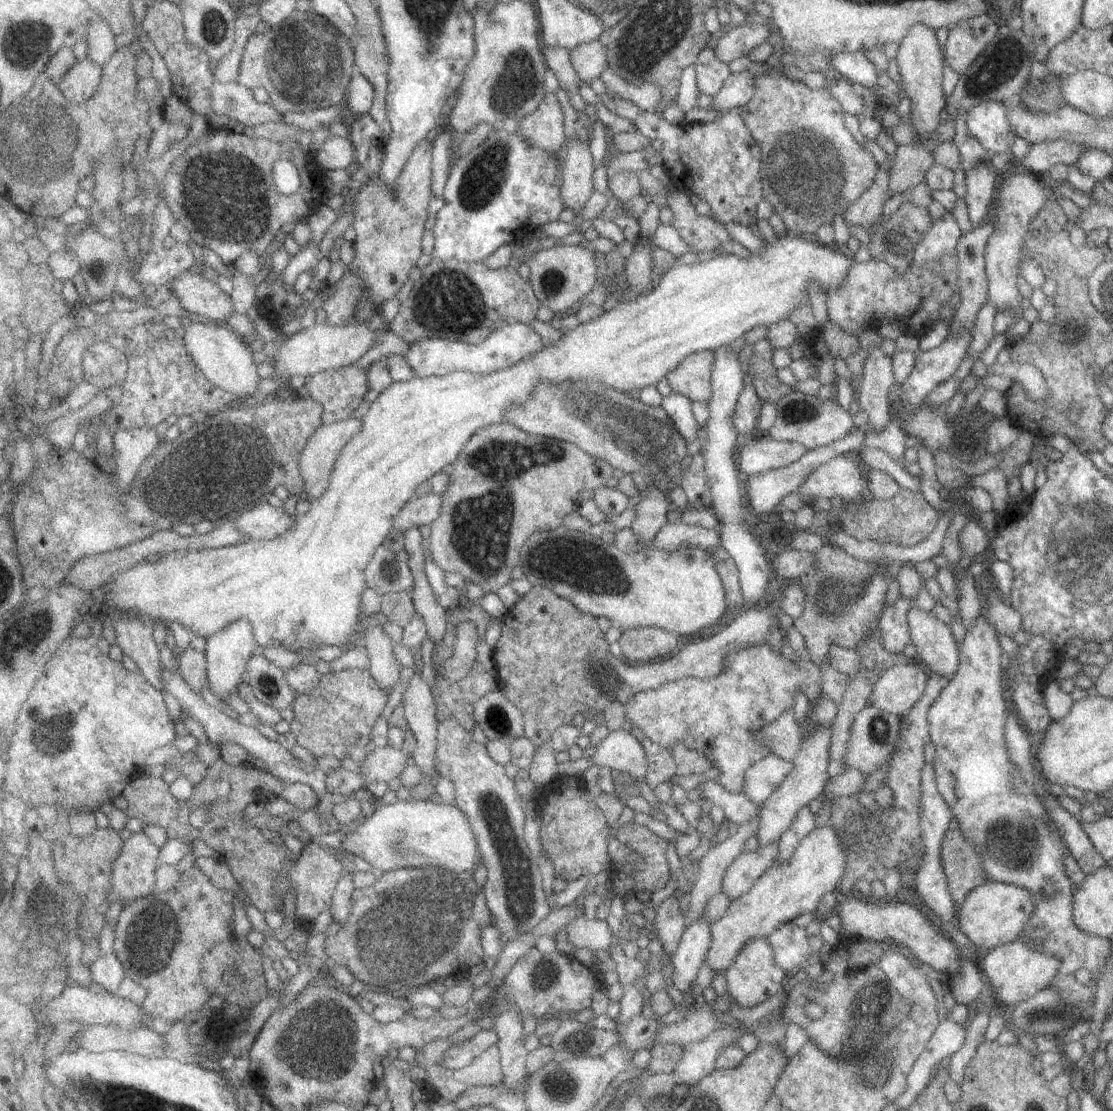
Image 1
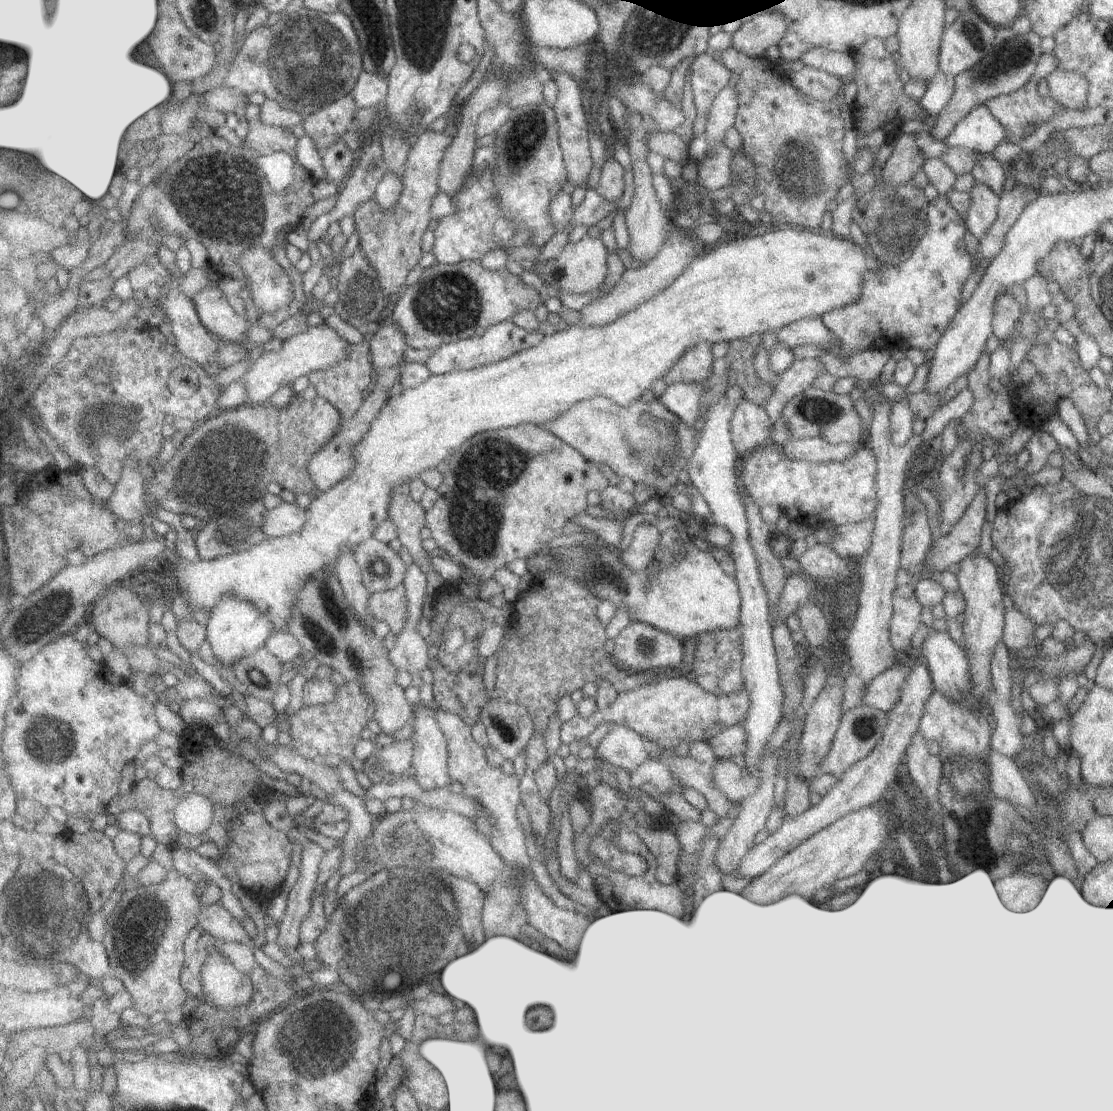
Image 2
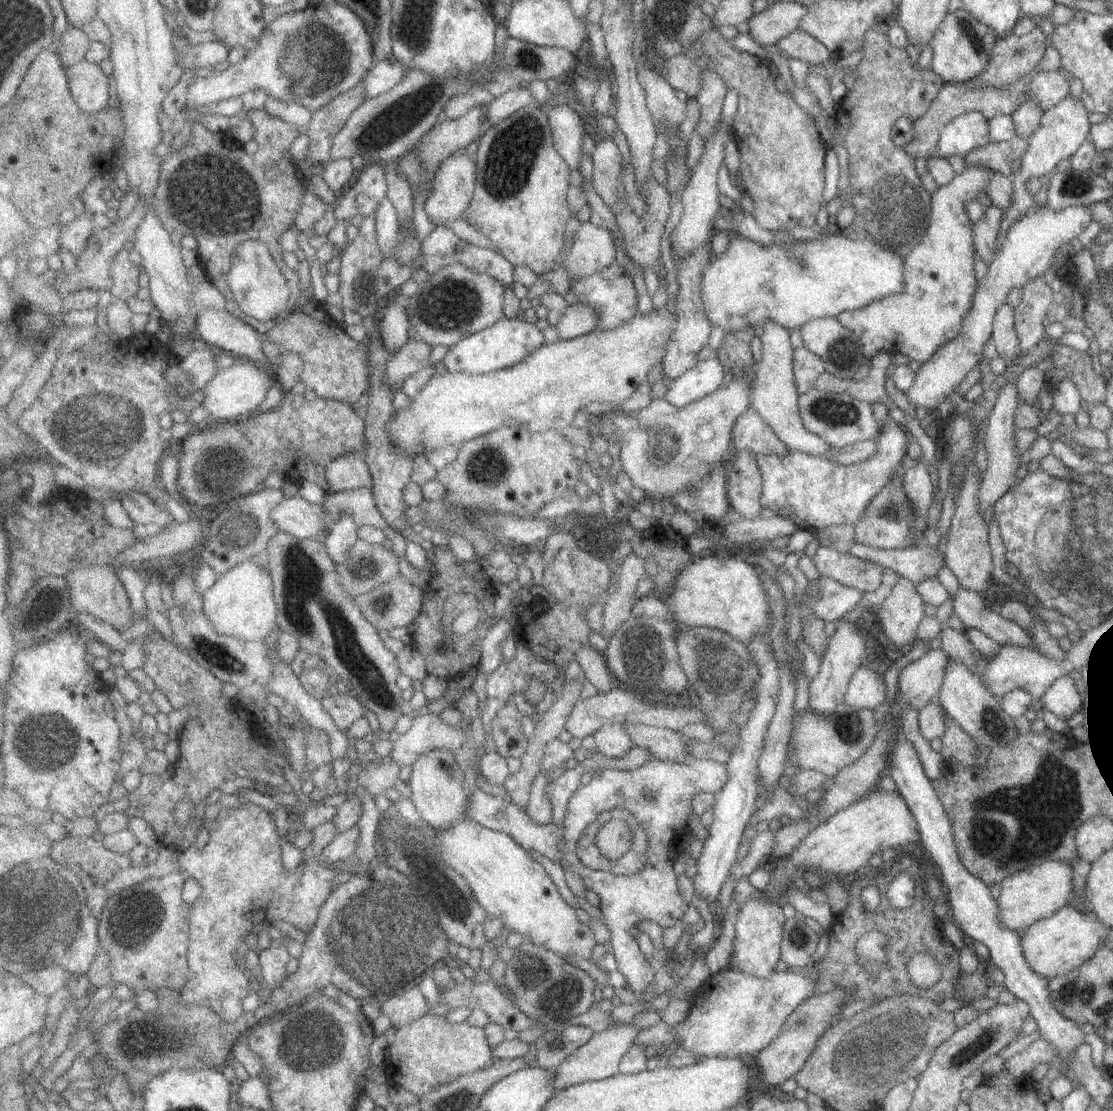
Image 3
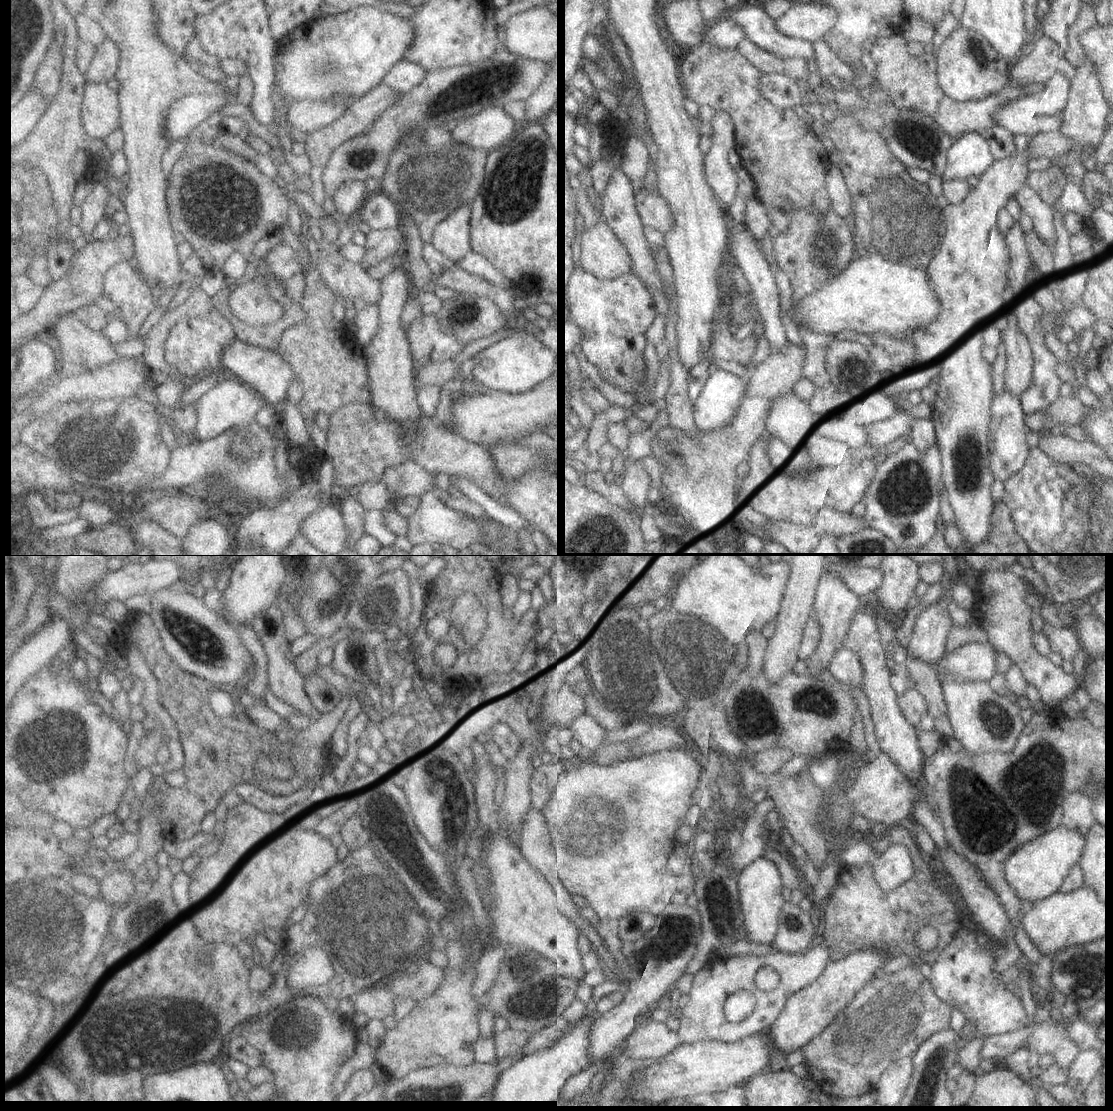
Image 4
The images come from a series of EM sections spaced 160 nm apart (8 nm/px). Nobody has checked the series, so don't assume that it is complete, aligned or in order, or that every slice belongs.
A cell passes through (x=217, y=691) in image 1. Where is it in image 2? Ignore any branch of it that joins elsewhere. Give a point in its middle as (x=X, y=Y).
(x=237, y=629)

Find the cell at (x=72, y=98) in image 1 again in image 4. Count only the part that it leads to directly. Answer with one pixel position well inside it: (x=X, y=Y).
(x=102, y=109)

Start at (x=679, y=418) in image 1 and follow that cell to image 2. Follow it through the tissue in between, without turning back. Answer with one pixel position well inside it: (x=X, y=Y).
(x=683, y=398)

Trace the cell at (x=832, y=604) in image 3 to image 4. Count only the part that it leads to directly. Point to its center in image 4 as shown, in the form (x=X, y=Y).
(x=860, y=581)

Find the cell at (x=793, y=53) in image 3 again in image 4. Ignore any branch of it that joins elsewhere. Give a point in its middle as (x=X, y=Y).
(x=761, y=29)

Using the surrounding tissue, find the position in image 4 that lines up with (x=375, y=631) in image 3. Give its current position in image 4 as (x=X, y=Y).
(x=379, y=636)

